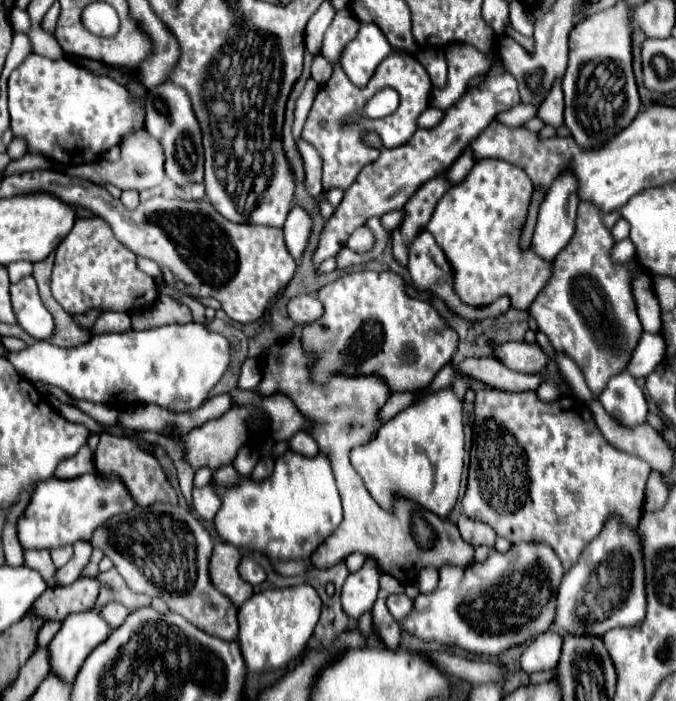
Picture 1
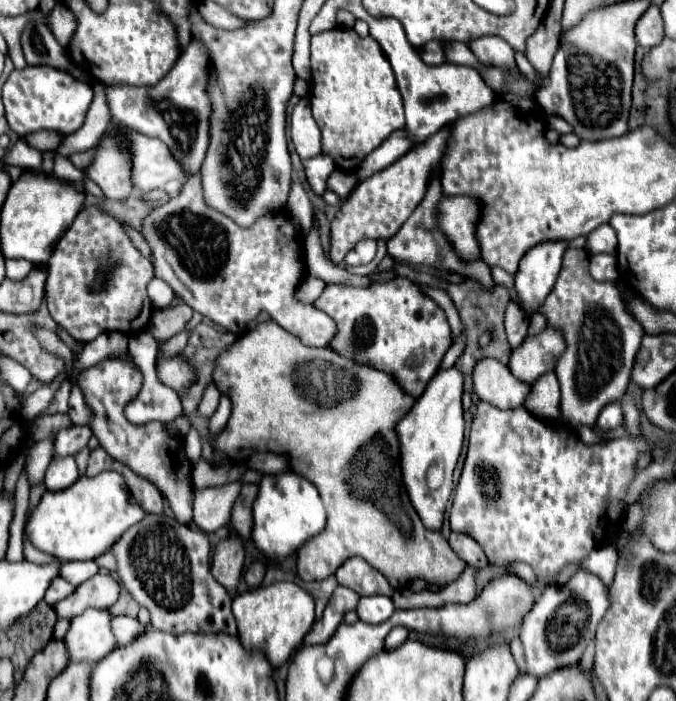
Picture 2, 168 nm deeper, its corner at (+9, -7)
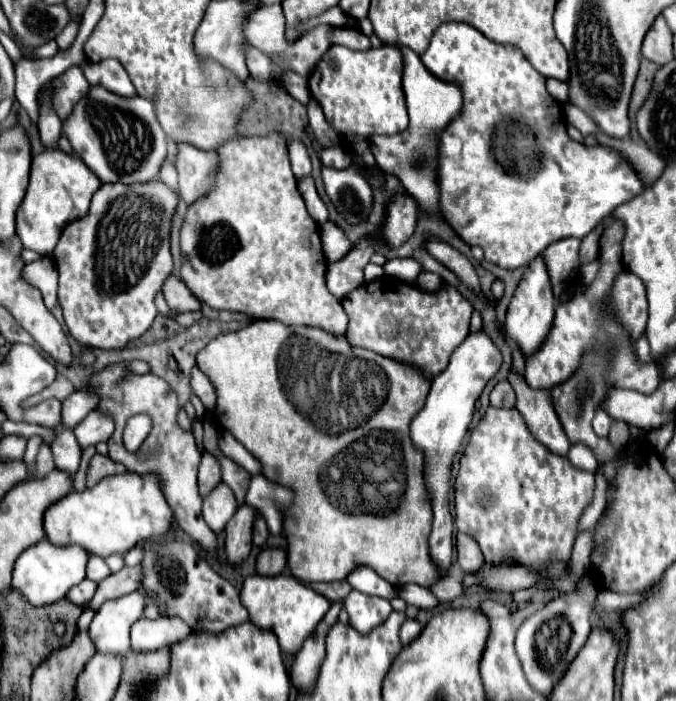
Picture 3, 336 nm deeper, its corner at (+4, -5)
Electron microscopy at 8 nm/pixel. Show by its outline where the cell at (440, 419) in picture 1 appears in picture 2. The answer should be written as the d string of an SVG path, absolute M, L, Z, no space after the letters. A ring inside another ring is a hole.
M446 369L434 375L426 391L416 399L414 407L394 427L400 443L400 467L406 493L412 507L428 529L438 531L444 523L446 505L452 493L452 473L458 463L464 441L464 411L462 411L462 373Z

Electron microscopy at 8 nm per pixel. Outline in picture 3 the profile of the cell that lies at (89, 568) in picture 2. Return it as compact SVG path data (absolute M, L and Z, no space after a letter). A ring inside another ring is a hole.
M93 555L93 557L89 559L89 563L87 563L87 577L89 577L91 581L99 583L99 581L103 581L103 579L109 577L109 575L111 575L111 571L109 571L107 563L105 563L101 557Z

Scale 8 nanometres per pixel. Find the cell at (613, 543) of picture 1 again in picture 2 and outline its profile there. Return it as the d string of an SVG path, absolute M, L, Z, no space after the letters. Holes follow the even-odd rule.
M578 569L564 587L548 587L530 615L526 615L520 639L526 653L526 671L544 677L560 667L578 663L586 645L594 639L598 623L610 609L610 589L602 579L586 569ZM572 597L576 601L572 601Z

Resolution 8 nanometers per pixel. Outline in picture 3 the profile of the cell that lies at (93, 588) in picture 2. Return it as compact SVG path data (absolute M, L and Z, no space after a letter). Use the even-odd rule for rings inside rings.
M141 565L123 567L119 573L111 573L107 579L103 579L99 583L99 589L97 589L95 597L91 599L89 607L99 609L105 601L127 595L127 593L139 589L141 585L143 585L143 567Z

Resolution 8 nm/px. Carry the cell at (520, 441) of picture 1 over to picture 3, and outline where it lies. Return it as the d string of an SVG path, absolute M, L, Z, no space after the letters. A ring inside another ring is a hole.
M489 407L471 431L471 439L461 455L455 479L455 527L479 543L487 563L497 563L505 555L513 555L519 565L541 569L547 563L567 561L571 557L577 521L591 503L593 489L595 475L575 469L567 457L559 457L535 441L517 409Z

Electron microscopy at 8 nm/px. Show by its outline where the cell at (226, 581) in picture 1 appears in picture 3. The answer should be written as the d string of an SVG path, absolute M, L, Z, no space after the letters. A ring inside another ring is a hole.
M239 505L237 513L227 523L225 553L227 553L229 563L241 563L251 553L251 549L253 549L251 533L253 533L255 517L257 517L257 509L249 507L249 505Z

